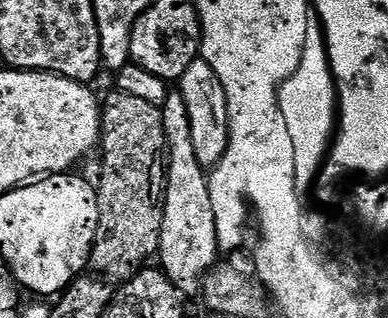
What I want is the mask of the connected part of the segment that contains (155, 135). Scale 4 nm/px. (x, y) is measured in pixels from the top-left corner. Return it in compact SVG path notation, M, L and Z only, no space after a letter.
M118 91L112 92L113 95L108 101L104 100L101 105L103 115L103 132L101 134L101 153L103 149L103 170L99 173L97 180L97 192L99 195L99 222L95 232L95 242L91 248L90 268L94 270L100 278L106 279L111 283L122 283L130 281L140 269L148 264L150 257L154 258L159 251L159 240L161 239L161 223L163 222L163 194L167 187L167 166L165 158L167 155L167 140L165 139L165 123L163 122L162 108L146 99L137 99L137 95L125 95Z

